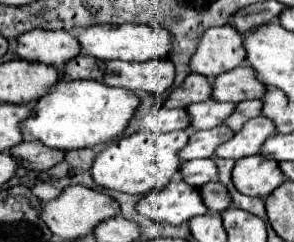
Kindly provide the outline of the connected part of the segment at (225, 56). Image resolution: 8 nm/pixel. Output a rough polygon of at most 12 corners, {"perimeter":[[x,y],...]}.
{"perimeter":[[211,27],[191,69],[213,79],[243,65],[243,35]]}

